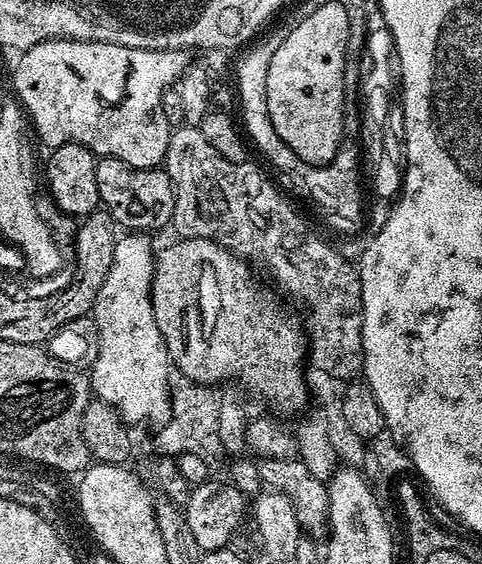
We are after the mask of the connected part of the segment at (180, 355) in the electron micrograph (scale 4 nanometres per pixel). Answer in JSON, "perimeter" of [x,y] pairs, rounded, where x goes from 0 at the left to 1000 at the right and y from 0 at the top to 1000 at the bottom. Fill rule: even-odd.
{"perimeter":[[[367,422],[363,429],[324,452],[324,482],[315,493],[320,569],[328,569],[355,649],[396,677],[421,683],[492,672],[502,684],[564,715],[568,727],[589,736],[629,730],[643,711],[643,688],[633,672],[639,598],[624,560],[620,566],[589,551],[583,525],[562,507],[539,509],[523,489],[525,475],[461,434],[425,424]]]}

